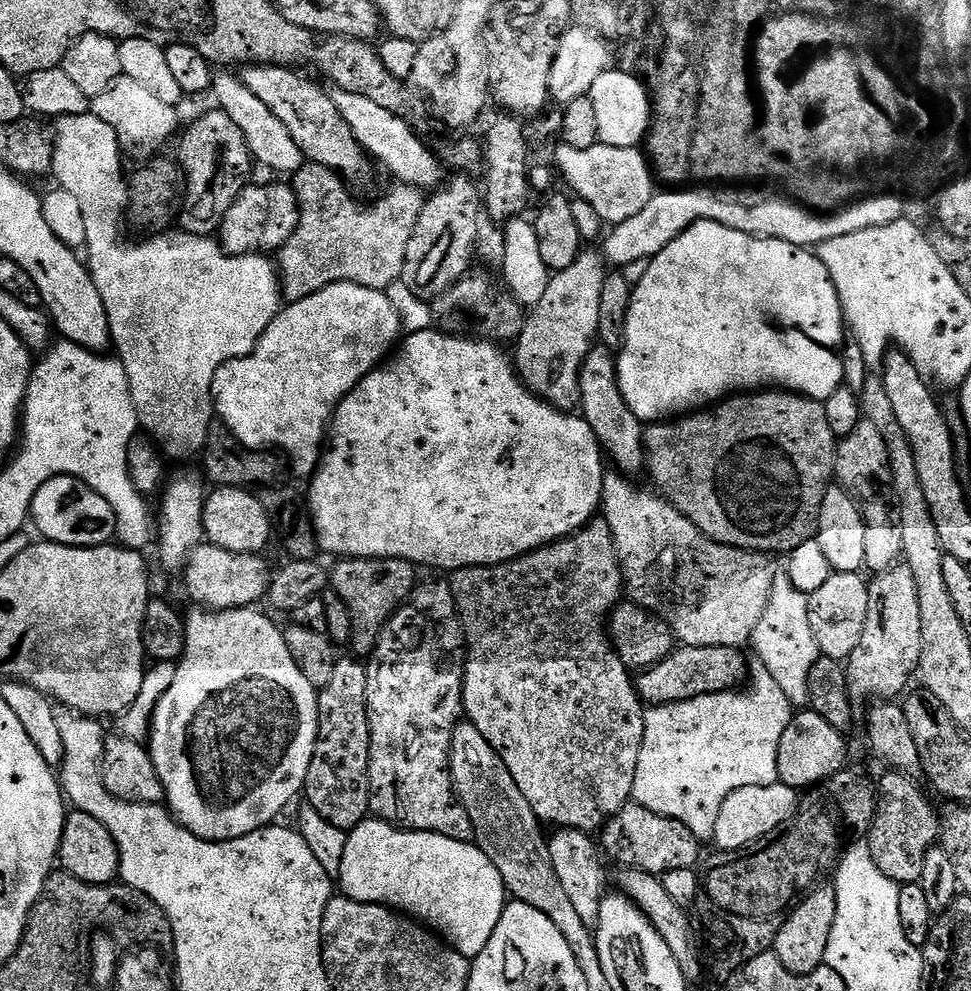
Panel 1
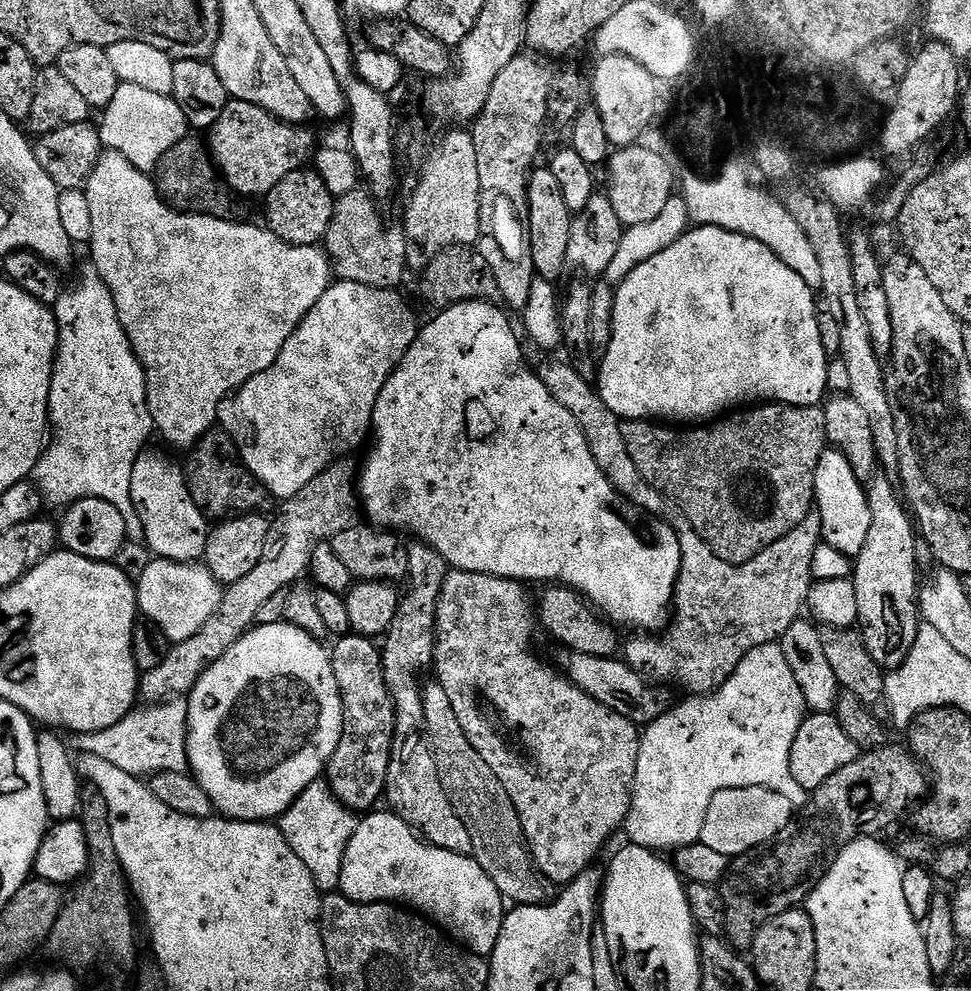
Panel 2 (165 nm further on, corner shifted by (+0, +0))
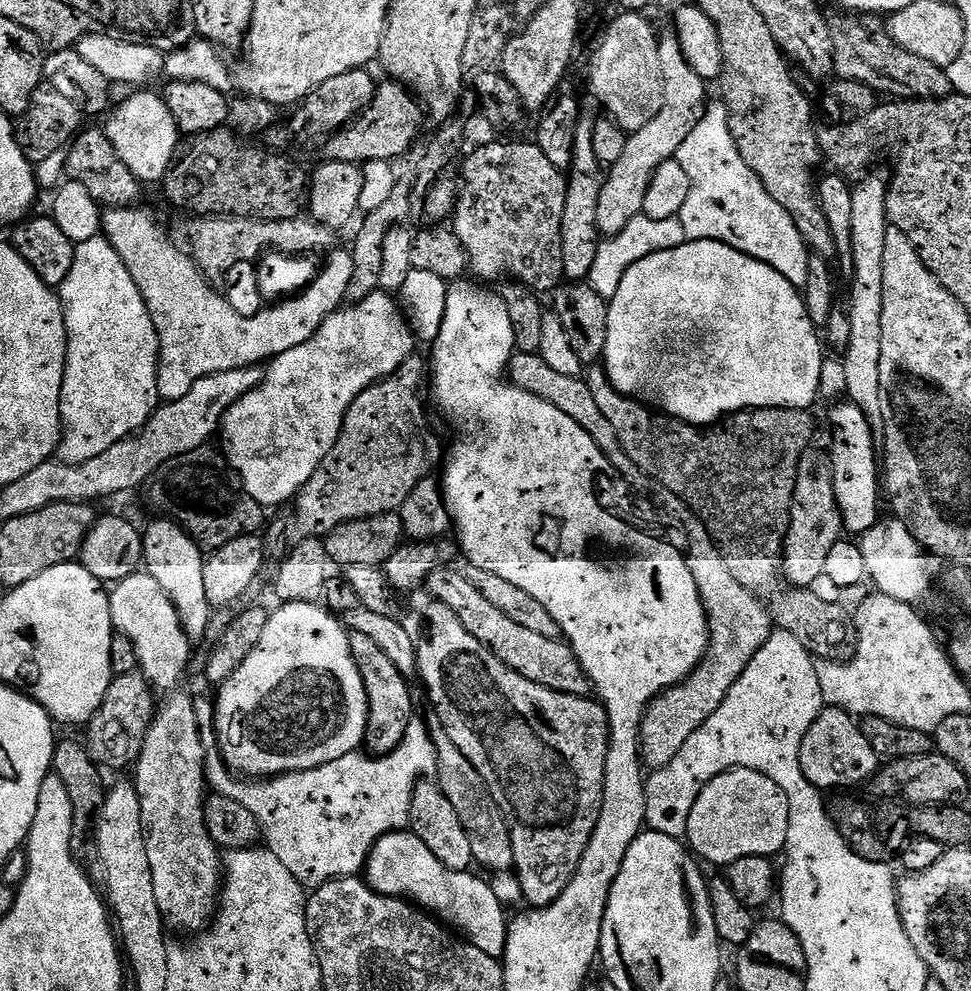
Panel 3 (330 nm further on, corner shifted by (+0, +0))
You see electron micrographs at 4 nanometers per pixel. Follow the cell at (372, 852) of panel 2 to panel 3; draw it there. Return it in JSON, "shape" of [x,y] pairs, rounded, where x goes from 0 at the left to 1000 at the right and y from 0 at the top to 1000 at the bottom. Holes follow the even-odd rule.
{"shape":[[[422,838],[399,840],[383,856],[377,873],[379,893],[389,902],[411,904],[436,919],[448,922],[462,937],[492,955],[496,963],[518,966],[524,933],[524,929],[519,928],[520,913],[510,904],[502,887],[493,888],[486,883],[485,879],[469,880],[455,874],[455,870],[443,862],[443,854]]]}

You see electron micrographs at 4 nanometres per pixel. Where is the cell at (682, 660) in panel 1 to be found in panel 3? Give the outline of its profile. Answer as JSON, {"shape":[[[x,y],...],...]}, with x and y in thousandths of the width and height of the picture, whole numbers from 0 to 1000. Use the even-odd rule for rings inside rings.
{"shape":[[[462,571],[447,575],[443,579],[439,590],[439,597],[445,600],[444,604],[455,612],[463,612],[468,620],[472,620],[472,628],[496,648],[514,666],[521,668],[525,676],[538,680],[538,684],[546,684],[554,692],[562,692],[572,698],[587,700],[588,702],[611,701],[612,695],[609,686],[606,685],[591,656],[577,644],[562,644],[559,640],[553,640],[543,632],[527,627],[522,620],[517,620],[508,609],[496,603],[496,595],[484,587],[477,576],[469,577],[469,572]]]}

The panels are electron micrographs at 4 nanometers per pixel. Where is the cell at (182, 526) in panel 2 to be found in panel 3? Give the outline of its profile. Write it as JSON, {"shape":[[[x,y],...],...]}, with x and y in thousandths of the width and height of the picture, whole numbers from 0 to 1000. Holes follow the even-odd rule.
{"shape":[[[161,523],[146,539],[147,572],[161,587],[172,596],[173,602],[179,607],[184,618],[189,638],[199,648],[208,647],[213,643],[218,615],[209,594],[209,578],[211,560],[209,554],[197,540],[182,527],[175,523]]]}

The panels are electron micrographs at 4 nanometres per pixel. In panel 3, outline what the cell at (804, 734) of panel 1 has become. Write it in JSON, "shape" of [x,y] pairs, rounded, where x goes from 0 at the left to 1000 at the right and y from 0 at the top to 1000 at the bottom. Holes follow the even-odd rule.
{"shape":[[[850,713],[842,720],[838,733],[830,737],[830,745],[826,745],[824,758],[826,781],[834,785],[839,795],[854,797],[877,797],[881,791],[893,792],[907,774],[907,764],[903,763],[900,753],[892,749],[887,728],[866,714]]]}

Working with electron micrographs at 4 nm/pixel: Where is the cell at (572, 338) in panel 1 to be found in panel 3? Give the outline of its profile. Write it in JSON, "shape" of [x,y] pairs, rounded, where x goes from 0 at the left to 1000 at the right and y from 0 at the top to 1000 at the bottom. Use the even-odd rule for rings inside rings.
{"shape":[[[681,31],[678,36],[678,67],[682,67],[682,107],[661,131],[650,134],[645,143],[641,159],[625,171],[622,187],[616,197],[616,228],[622,240],[634,239],[641,235],[653,220],[663,213],[665,196],[678,168],[687,161],[696,160],[699,148],[710,138],[726,111],[730,100],[727,82],[720,78],[708,62],[695,31]]]}

